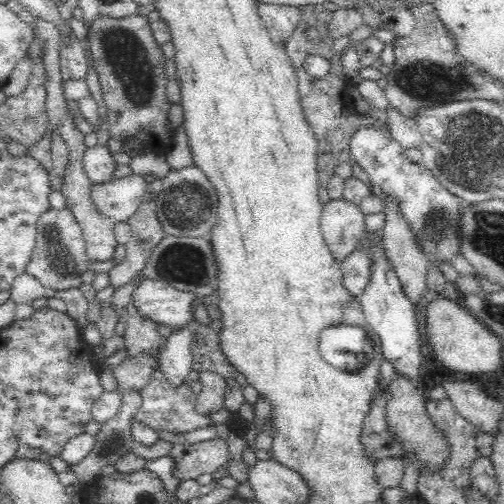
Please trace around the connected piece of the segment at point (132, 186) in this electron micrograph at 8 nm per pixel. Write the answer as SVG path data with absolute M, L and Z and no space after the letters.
M133 173L106 184L94 183L94 206L114 222L127 222L147 191L148 184L143 176Z

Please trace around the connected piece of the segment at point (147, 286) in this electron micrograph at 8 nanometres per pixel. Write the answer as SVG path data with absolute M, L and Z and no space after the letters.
M138 275L130 303L142 317L148 317L157 324L174 329L188 328L194 318L190 304L195 302L193 292L176 290L167 282L150 280Z

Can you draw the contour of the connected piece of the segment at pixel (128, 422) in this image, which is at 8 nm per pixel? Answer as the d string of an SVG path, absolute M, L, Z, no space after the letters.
M126 391L121 394L121 406L120 410L107 420L100 423L98 432L94 434L94 444L92 444L92 450L80 460L80 462L69 464L69 468L74 471L80 484L85 486L86 484L92 484L94 480L100 476L100 472L104 466L108 464L115 465L116 461L124 456L126 453L132 453L138 456L142 456L147 460L160 458L160 456L168 456L172 450L173 444L168 442L156 442L154 447L144 446L138 444L132 436L132 421L135 418L136 411L142 404L142 397L140 391Z

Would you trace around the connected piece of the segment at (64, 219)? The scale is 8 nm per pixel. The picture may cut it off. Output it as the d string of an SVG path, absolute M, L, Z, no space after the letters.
M48 208L36 220L34 248L25 272L36 277L40 284L52 290L68 290L82 284L82 273L87 271L91 261L86 255L82 229L70 210Z

